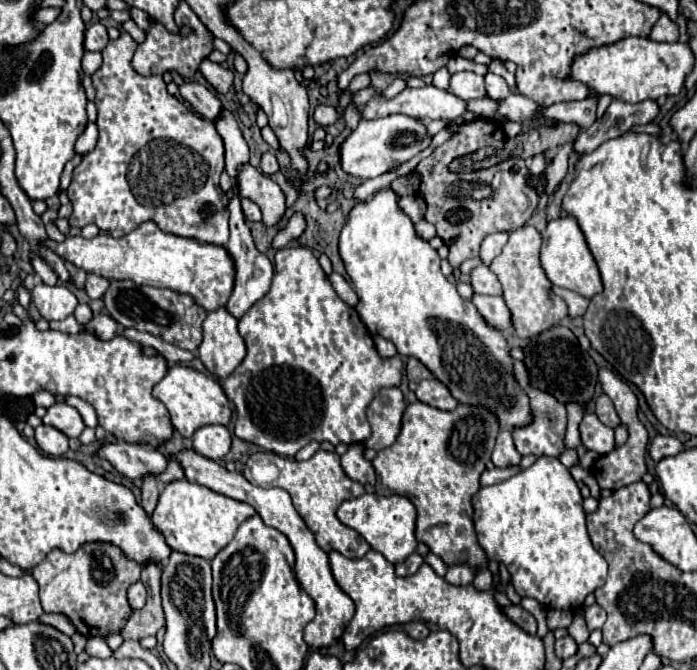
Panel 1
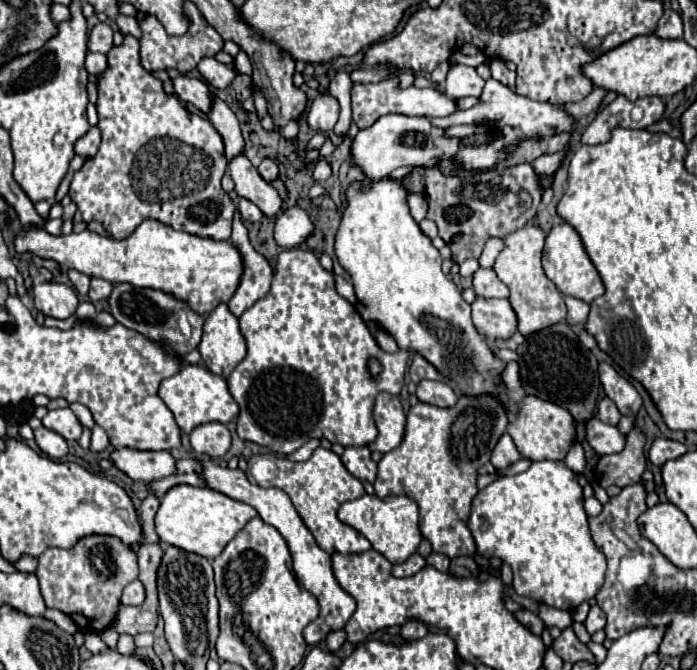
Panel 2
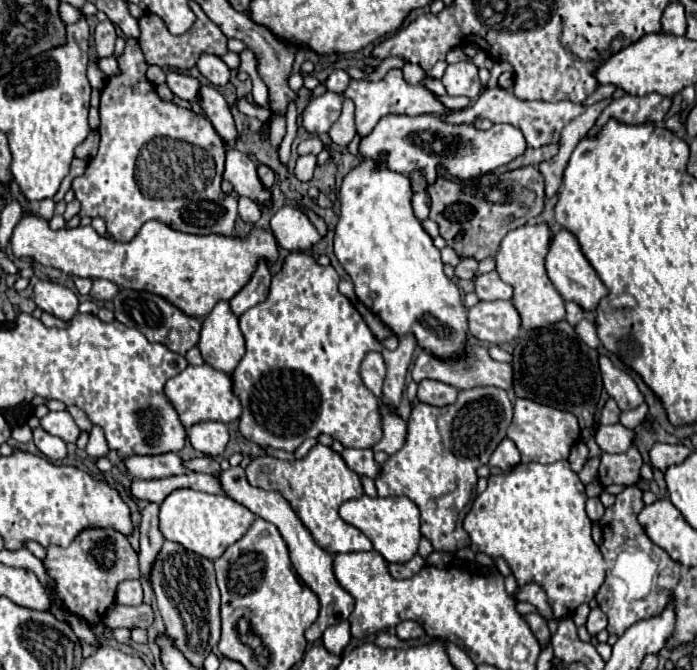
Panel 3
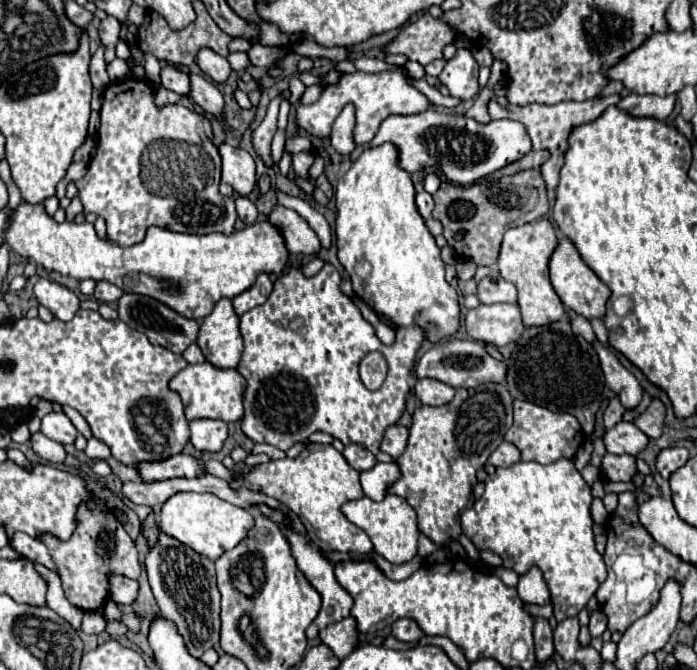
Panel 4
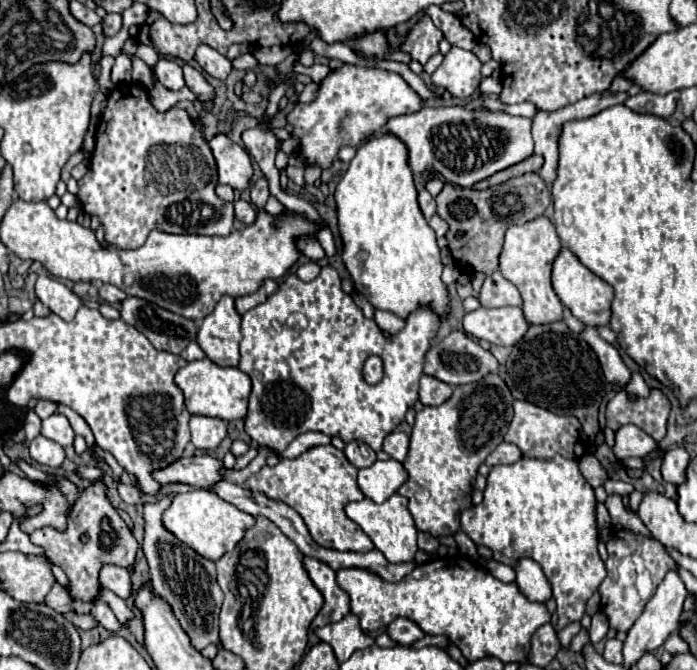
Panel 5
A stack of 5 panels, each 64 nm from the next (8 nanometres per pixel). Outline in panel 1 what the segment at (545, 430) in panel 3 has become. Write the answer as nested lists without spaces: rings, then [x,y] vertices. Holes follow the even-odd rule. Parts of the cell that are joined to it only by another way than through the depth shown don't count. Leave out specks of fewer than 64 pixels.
[[[532,388],[528,392],[532,422],[520,428],[512,428],[514,446],[522,456],[552,456],[558,458],[564,446],[566,434],[566,406],[560,404],[554,396]]]

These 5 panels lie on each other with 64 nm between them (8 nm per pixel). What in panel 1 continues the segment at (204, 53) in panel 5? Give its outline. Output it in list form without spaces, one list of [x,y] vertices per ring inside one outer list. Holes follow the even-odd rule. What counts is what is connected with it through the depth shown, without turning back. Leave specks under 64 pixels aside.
[[[204,60],[204,62],[200,64],[200,72],[202,72],[202,76],[210,82],[210,86],[212,86],[214,90],[218,90],[218,92],[222,92],[222,94],[230,90],[232,80],[234,80],[232,70],[224,68],[222,64],[216,64],[216,62],[212,62],[212,60]]]

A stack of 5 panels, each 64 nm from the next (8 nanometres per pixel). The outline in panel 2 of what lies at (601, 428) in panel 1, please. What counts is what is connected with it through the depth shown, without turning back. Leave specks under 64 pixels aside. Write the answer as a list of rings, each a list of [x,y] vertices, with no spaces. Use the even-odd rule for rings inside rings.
[[[592,418],[586,424],[586,438],[590,446],[602,456],[602,454],[614,454],[622,452],[626,446],[626,436],[616,428],[600,422],[598,418]]]

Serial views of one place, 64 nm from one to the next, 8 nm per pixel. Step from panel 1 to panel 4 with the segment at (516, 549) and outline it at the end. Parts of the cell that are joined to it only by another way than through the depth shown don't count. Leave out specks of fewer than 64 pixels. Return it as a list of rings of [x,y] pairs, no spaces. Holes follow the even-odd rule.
[[[568,458],[546,466],[516,462],[508,468],[496,468],[484,484],[484,496],[470,510],[462,512],[462,532],[478,550],[492,550],[502,558],[506,568],[518,574],[528,572],[532,564],[538,566],[548,582],[556,620],[562,622],[578,616],[606,580],[606,566],[594,548],[590,486],[574,462]]]

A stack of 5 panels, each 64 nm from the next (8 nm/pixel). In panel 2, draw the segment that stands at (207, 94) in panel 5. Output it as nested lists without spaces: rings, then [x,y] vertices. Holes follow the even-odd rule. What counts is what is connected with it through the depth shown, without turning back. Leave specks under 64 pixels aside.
[[[218,96],[212,98],[208,118],[210,118],[212,126],[218,130],[218,134],[220,134],[222,140],[224,140],[226,158],[236,156],[236,152],[242,154],[242,152],[244,152],[244,140],[242,140],[242,134],[240,134],[238,120],[236,120],[234,112],[226,106],[226,102],[220,100]]]

